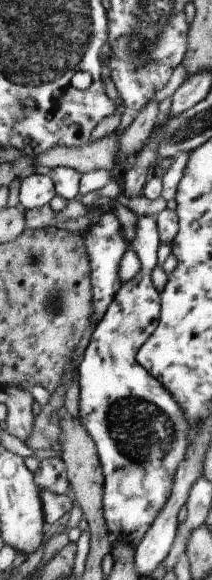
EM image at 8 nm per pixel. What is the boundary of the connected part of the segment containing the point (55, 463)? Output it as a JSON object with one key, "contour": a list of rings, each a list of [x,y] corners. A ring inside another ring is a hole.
{"contour":[[[62,456],[41,460],[35,477],[41,489],[48,492],[64,495],[72,489],[72,483],[69,480],[69,469]]]}

